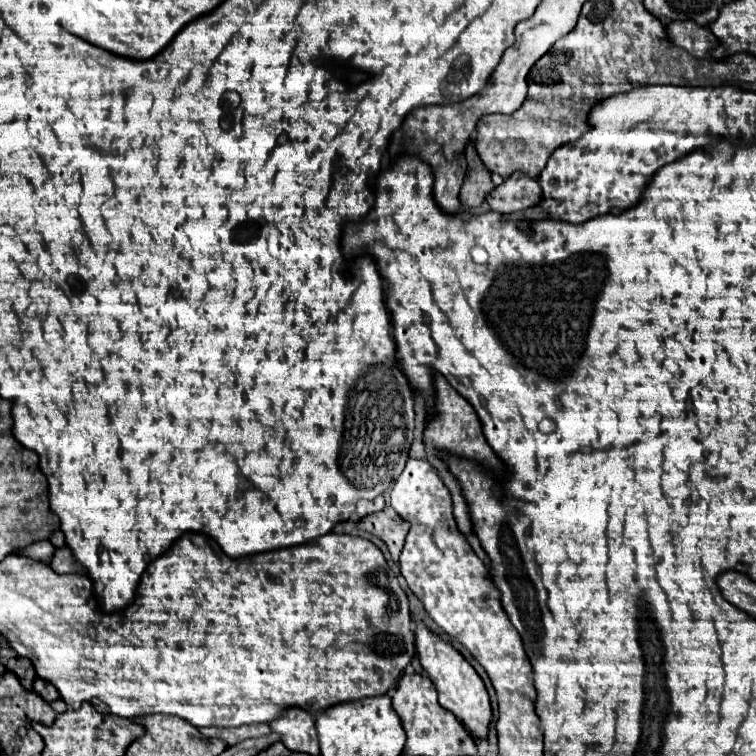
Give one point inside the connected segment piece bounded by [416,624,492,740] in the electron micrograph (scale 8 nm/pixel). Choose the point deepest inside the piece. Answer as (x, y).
(460, 690)

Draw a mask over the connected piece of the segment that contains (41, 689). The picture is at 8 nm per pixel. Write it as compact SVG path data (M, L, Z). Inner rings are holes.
M34 678L34 692L38 692L46 702L54 702L60 698L58 690L50 682L44 682L42 678Z

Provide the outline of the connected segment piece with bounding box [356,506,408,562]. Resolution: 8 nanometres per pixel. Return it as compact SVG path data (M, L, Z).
M386 506L380 512L374 512L374 514L360 518L356 522L356 528L378 536L388 546L392 560L398 562L398 556L404 546L404 538L408 534L408 524L398 516L398 512L392 506Z

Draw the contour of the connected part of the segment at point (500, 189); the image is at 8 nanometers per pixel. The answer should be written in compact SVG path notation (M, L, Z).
M514 172L508 176L500 186L496 186L488 196L486 202L494 212L520 212L526 210L540 200L538 182L522 172Z

